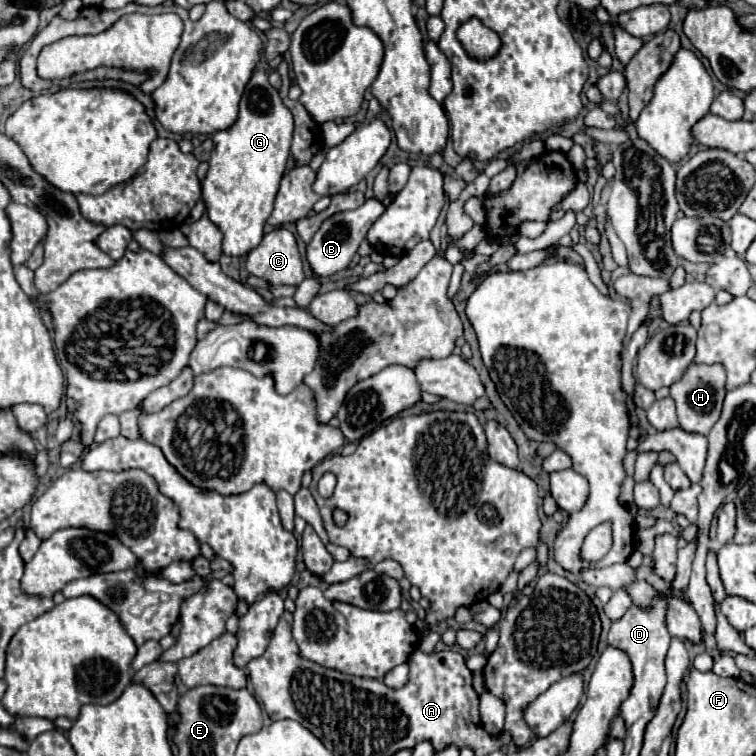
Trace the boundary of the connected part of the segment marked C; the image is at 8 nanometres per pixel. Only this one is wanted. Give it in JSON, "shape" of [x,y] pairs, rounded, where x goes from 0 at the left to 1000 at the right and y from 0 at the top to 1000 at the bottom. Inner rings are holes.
{"shape":[[[377,302],[351,310],[345,323],[327,339],[327,357],[332,365],[348,368],[361,378],[393,378],[403,362],[390,312]]]}

